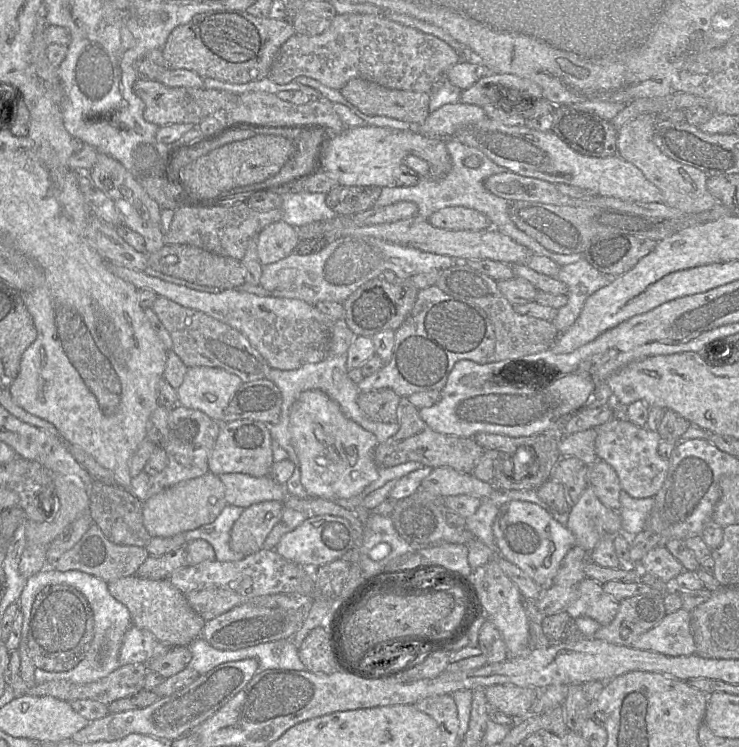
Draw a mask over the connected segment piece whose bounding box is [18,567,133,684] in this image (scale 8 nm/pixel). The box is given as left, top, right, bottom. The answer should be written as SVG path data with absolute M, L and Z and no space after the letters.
M46 567L44 570L27 578L18 600L19 610L22 613L24 620L24 641L26 646L28 641L30 612L33 601L36 595L44 587L49 585L69 585L85 596L93 611L94 637L87 654L73 669L65 672L48 672L35 668L34 678L36 683L51 680L67 680L75 684L86 684L104 678L120 667L119 650L125 633L133 625L132 617L127 607L110 594L106 582L93 575L78 570L61 572L56 570L54 567Z

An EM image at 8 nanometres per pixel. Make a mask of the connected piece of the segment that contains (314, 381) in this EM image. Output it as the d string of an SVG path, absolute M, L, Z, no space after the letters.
M347 354L327 355L326 358L320 362L306 364L298 369L280 370L271 368L267 373L266 378L278 386L282 395L280 420L276 424L269 425L270 434L272 441L277 442L283 449L285 449L293 464L297 463L297 460L299 459L291 442L289 431L290 410L300 394L308 390L318 389L324 392L327 396L339 404L342 412L348 418L356 422L365 430L373 433L376 436L378 443L385 442L388 438L398 432L398 422L376 422L366 417L361 411L357 403L357 398L360 391L357 384L355 384L348 376L349 370L346 366L346 361Z

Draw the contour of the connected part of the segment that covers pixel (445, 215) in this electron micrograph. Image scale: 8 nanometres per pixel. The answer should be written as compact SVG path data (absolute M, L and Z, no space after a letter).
M450 206L438 210L427 221L434 227L446 230L481 231L493 227L486 215L463 206Z

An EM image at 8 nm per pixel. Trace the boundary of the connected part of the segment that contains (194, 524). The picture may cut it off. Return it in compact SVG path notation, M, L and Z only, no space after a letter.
M208 471L147 498L143 502L143 523L151 537L171 537L212 523L227 504L224 484Z

